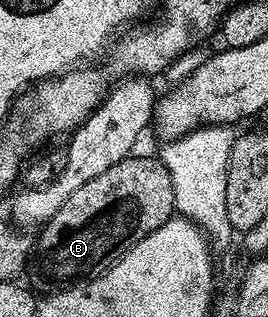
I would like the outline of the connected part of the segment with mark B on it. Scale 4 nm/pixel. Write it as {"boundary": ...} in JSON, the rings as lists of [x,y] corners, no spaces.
{"boundary":[[[137,156],[125,157],[115,163],[115,167],[107,167],[103,175],[95,175],[91,183],[83,183],[83,187],[79,187],[79,191],[75,191],[75,195],[71,195],[71,199],[67,199],[59,211],[55,211],[52,219],[45,222],[40,230],[41,238],[38,236],[35,241],[35,264],[27,273],[28,284],[38,294],[48,295],[62,288],[63,283],[80,283],[98,273],[104,273],[131,246],[151,235],[151,231],[166,225],[169,218],[174,216],[175,191],[167,167],[156,156]]]}

